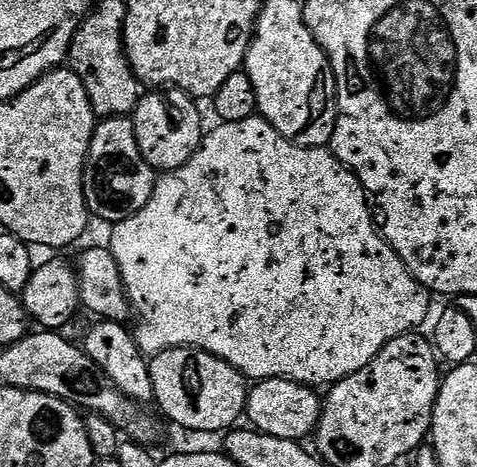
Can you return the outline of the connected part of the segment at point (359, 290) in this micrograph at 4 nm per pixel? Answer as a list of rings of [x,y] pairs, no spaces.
[[[260,114],[252,115],[247,121],[231,121],[230,123],[218,122],[216,126],[217,128],[215,128],[210,135],[208,132],[208,134],[202,138],[201,145],[191,157],[191,161],[187,161],[187,165],[183,165],[179,169],[164,172],[164,174],[154,182],[151,201],[147,201],[147,205],[143,205],[143,209],[139,209],[139,213],[135,213],[135,217],[131,217],[127,221],[116,224],[116,226],[112,228],[113,236],[107,240],[107,246],[109,250],[112,251],[115,261],[119,265],[119,273],[123,277],[125,292],[129,294],[129,301],[132,310],[135,312],[135,319],[141,322],[138,327],[135,327],[135,338],[142,355],[152,357],[167,349],[194,347],[200,351],[211,353],[223,361],[227,361],[249,381],[290,379],[296,383],[312,385],[314,388],[321,389],[321,386],[324,388],[326,385],[337,383],[341,379],[345,379],[351,373],[359,373],[359,369],[363,369],[367,366],[368,363],[388,345],[390,339],[416,332],[418,328],[420,328],[417,326],[429,315],[429,299],[431,300],[431,293],[411,274],[407,269],[407,265],[403,265],[403,261],[397,256],[395,249],[391,249],[389,242],[381,235],[378,224],[375,222],[374,212],[371,210],[370,196],[367,194],[365,188],[361,186],[357,178],[353,176],[353,172],[346,169],[345,166],[337,160],[332,150],[324,147],[300,147],[299,145],[295,145],[291,141],[284,139],[267,120],[261,118]]]

